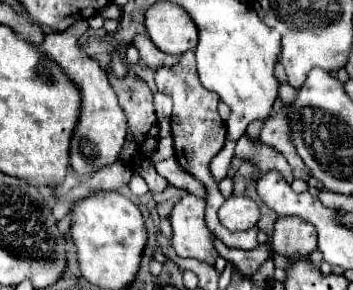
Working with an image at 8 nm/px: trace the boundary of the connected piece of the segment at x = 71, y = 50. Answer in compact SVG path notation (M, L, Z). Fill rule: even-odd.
M76 22L64 32L52 32L44 38L40 50L50 56L68 76L80 86L82 92L82 112L80 122L72 136L72 152L70 152L70 164L76 174L88 176L96 170L116 162L120 158L122 146L126 142L126 114L118 104L118 98L108 82L106 70L88 54L84 54L78 46L78 38L90 30L88 22Z

